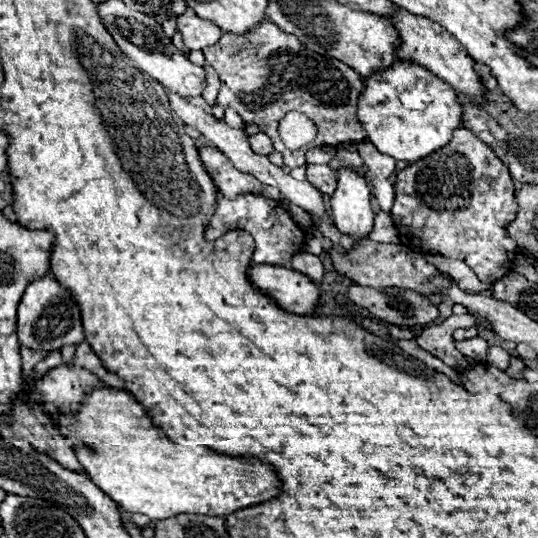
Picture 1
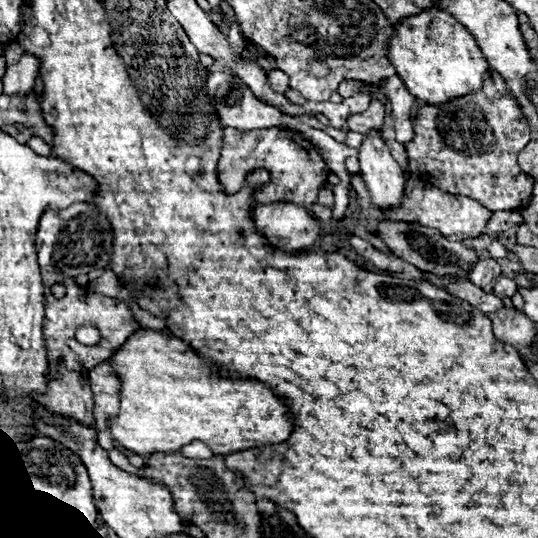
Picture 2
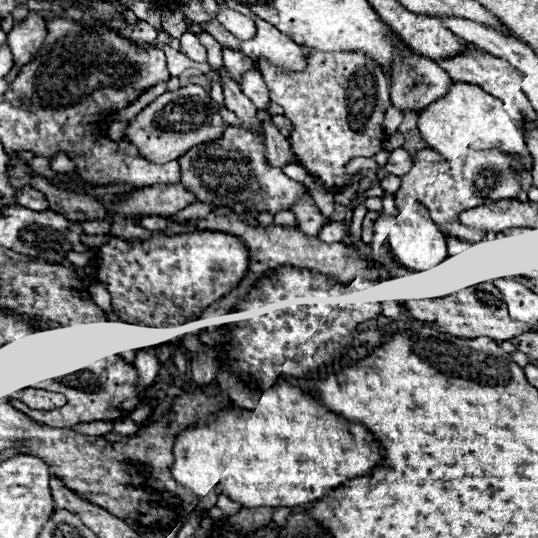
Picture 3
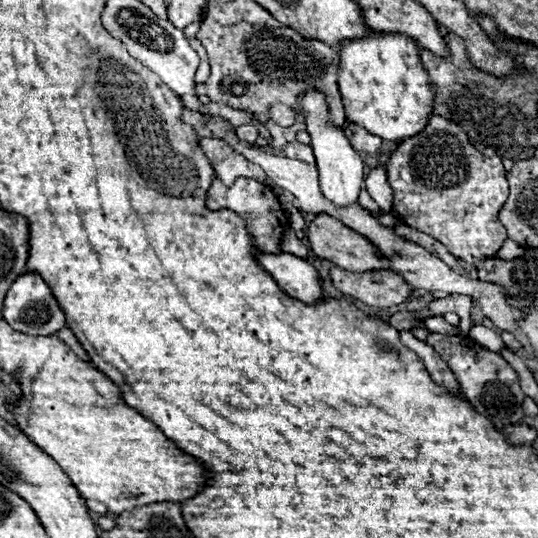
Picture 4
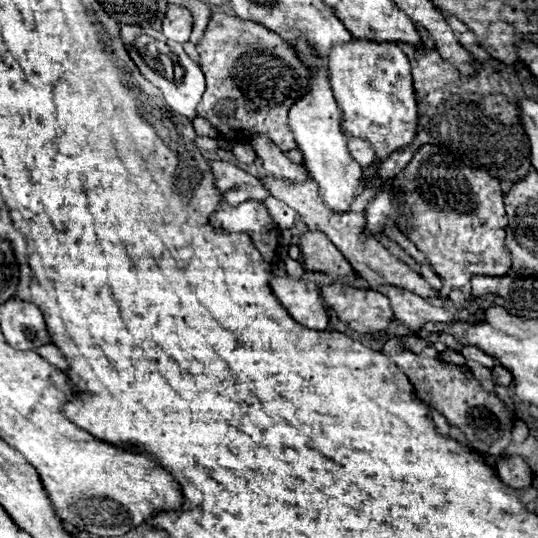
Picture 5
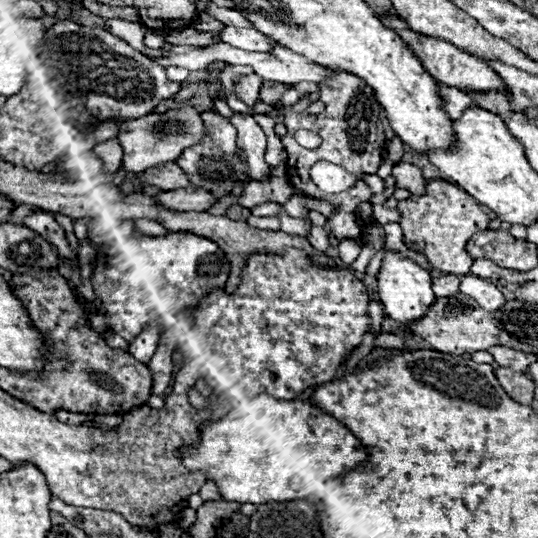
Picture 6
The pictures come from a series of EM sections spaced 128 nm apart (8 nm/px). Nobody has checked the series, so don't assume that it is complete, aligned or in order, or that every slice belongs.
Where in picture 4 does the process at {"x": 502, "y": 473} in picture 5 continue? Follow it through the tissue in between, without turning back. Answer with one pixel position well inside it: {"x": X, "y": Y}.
{"x": 520, "y": 434}

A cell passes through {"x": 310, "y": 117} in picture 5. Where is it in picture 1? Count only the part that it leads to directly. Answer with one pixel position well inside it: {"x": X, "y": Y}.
{"x": 352, "y": 213}

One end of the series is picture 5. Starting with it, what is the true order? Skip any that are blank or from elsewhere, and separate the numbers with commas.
5, 4, 1, 2, 3, 6

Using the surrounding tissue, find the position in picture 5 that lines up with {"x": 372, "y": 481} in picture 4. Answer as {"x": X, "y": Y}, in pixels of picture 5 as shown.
{"x": 364, "y": 505}

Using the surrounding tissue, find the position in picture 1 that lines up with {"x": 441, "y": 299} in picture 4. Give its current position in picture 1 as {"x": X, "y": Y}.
{"x": 452, "y": 315}

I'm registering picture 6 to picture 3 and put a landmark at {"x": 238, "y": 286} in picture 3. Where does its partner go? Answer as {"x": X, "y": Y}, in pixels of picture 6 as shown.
{"x": 231, "y": 287}

